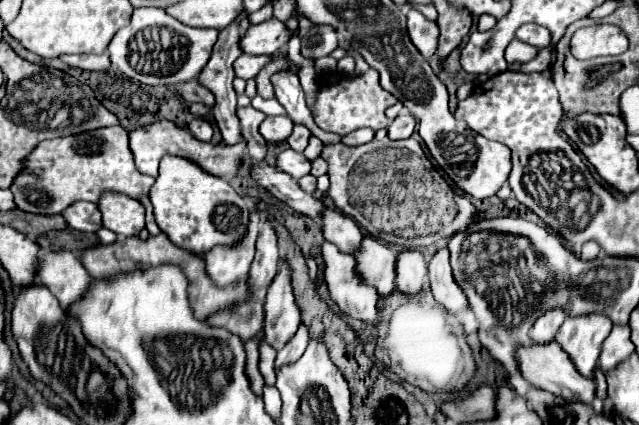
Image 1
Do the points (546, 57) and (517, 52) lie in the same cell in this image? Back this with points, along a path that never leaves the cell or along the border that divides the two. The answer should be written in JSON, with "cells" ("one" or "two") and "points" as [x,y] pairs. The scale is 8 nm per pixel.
{"cells":"two","points":[[517,66],[519,64],[529,63],[530,61],[532,61],[532,59],[534,59],[536,55],[538,55],[538,51],[540,51],[540,49]]}

